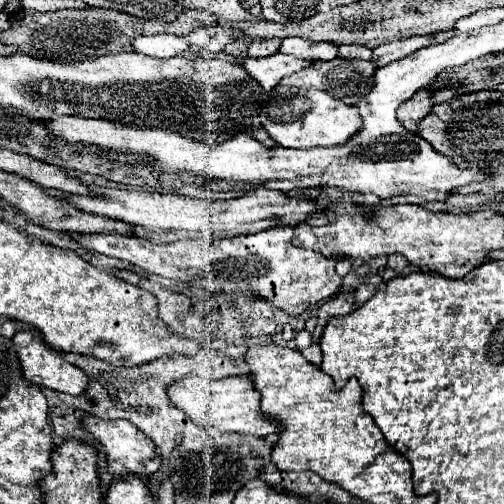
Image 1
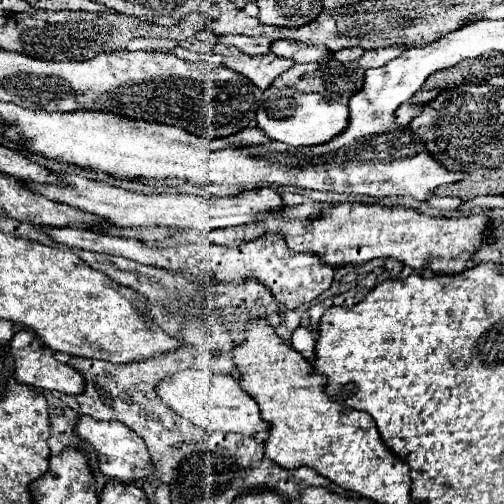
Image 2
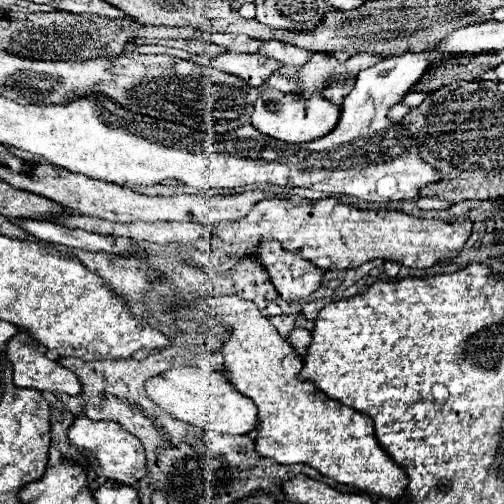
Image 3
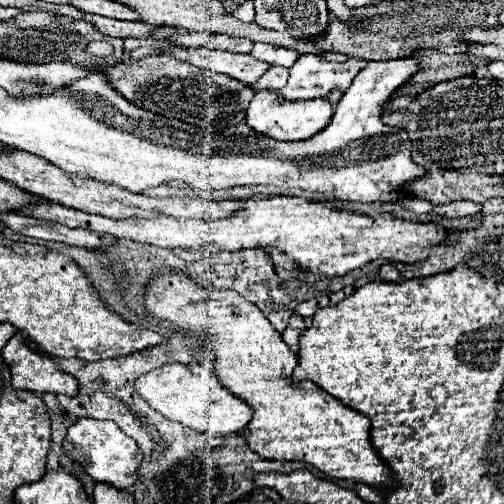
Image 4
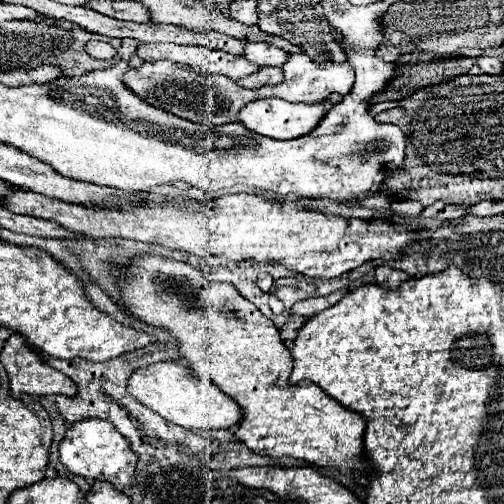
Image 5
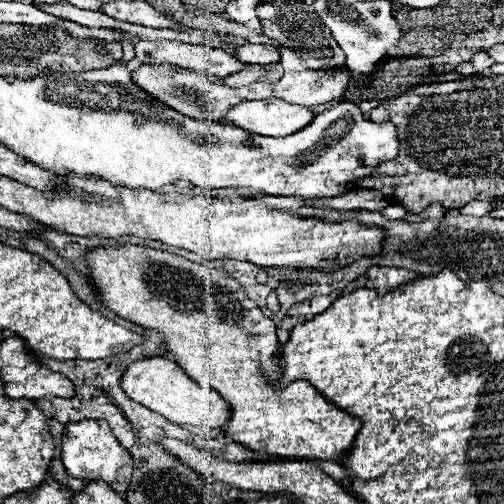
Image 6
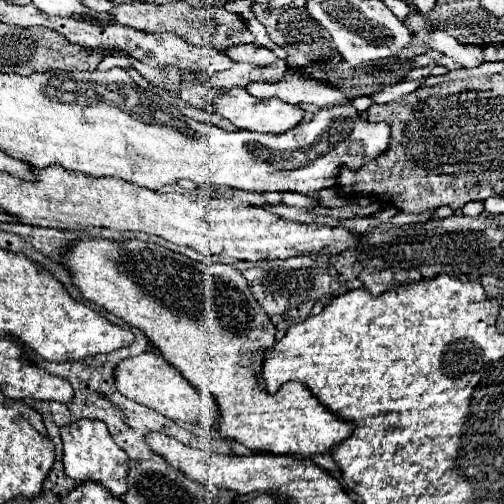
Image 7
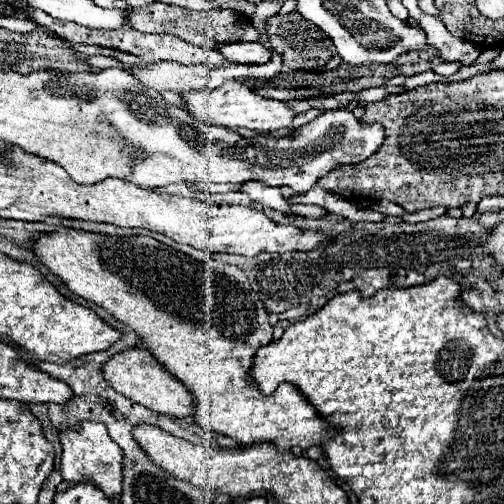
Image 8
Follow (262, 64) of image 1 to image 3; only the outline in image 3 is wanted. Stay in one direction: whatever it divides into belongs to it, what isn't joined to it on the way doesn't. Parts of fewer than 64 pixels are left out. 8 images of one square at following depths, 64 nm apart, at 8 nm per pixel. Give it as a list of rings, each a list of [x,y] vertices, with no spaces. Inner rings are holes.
[[[224,52],[216,56],[194,54],[192,62],[240,76],[248,86],[260,86],[276,68],[280,68],[276,60],[268,60],[260,54],[234,54],[234,52]]]

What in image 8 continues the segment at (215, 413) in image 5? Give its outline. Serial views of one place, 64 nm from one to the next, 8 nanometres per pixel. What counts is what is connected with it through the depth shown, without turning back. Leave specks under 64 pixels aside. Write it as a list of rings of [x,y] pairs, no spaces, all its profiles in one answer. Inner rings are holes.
[[[142,346],[126,348],[126,350],[114,354],[110,360],[106,360],[102,370],[104,370],[102,376],[106,378],[106,382],[116,392],[130,398],[132,402],[138,402],[138,404],[142,404],[142,406],[146,406],[154,412],[168,414],[172,418],[192,416],[192,396],[190,396],[190,392],[174,376],[170,376],[158,364],[158,360],[152,354],[148,354],[146,348],[142,348]]]

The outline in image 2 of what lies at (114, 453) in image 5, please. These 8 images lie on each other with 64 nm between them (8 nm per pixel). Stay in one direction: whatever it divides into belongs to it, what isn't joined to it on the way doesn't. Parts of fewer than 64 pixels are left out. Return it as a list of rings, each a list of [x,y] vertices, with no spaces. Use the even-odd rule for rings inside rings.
[[[80,416],[74,432],[82,442],[86,442],[88,446],[92,446],[98,452],[98,460],[100,460],[98,466],[106,478],[114,478],[120,482],[136,482],[136,480],[142,480],[150,474],[154,474],[144,440],[136,432],[126,428],[124,424],[120,424],[120,422],[96,422],[90,416]]]

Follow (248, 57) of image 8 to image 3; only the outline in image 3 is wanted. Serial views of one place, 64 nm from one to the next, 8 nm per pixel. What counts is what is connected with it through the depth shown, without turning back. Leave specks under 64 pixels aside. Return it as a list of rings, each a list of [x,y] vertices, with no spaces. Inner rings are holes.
[[[276,40],[264,42],[260,46],[258,54],[266,56],[266,58],[274,58],[274,60],[278,60],[284,66],[300,66],[300,64],[304,64],[304,60],[308,60],[308,56],[312,56],[312,52],[308,52],[308,50],[294,48],[294,46],[276,42]]]

